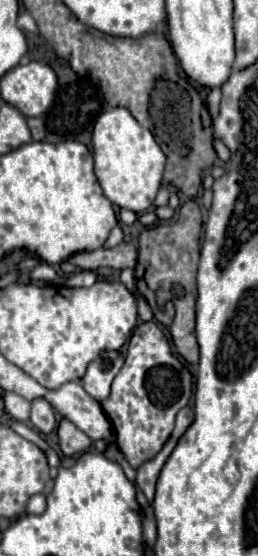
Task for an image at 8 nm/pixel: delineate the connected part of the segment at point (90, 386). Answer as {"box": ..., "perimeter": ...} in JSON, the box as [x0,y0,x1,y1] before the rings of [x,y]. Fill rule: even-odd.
{"box":[82,350,124,402],"perimeter":[[[106,350],[88,364],[88,370],[82,378],[84,390],[98,402],[108,398],[110,384],[124,364],[124,354],[118,350]]]}

